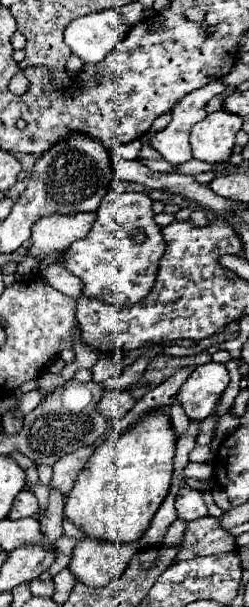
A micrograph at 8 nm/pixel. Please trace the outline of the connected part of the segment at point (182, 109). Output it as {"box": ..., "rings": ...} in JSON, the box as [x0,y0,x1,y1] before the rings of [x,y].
{"box":[150,80,226,164],"rings":[[[214,80],[210,84],[206,84],[204,88],[192,90],[190,94],[186,94],[174,108],[172,108],[172,122],[156,132],[150,138],[150,146],[154,150],[158,150],[162,154],[164,160],[172,162],[172,164],[182,164],[192,160],[192,152],[190,152],[190,130],[196,122],[200,122],[206,116],[206,104],[212,96],[222,94],[226,90],[222,80]]]}

